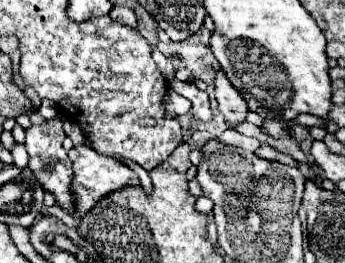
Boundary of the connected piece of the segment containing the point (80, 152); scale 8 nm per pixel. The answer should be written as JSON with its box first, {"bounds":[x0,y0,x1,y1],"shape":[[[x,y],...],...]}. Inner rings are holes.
{"bounds":[68,144,140,216],"shape":[[[82,144],[76,146],[68,152],[72,166],[74,166],[74,176],[70,182],[70,190],[74,196],[74,204],[76,204],[76,216],[84,216],[94,204],[96,200],[102,198],[102,194],[110,194],[112,190],[120,190],[120,186],[130,186],[130,184],[140,184],[138,176],[120,160],[116,158],[108,158],[98,154],[94,148]]]}

